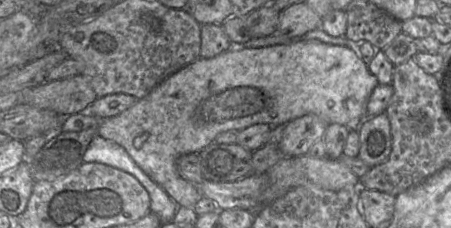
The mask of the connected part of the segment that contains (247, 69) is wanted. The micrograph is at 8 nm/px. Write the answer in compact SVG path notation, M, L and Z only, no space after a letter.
M297 39L286 44L259 48L232 46L215 57L199 57L168 76L146 96L137 99L131 107L115 116L97 118L89 112L69 115L64 118L62 131L78 132L96 128L99 136L122 146L178 206L193 208L203 195L198 186L179 174L176 161L181 155L198 153L213 142L217 135L229 130L240 131L261 123L286 125L306 114L315 114L327 124L337 123L357 129L367 117L367 104L378 84L376 76L369 71L359 51L350 47L327 44L316 39Z

